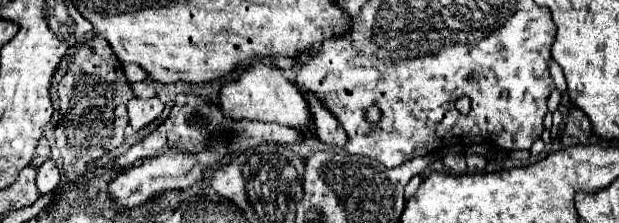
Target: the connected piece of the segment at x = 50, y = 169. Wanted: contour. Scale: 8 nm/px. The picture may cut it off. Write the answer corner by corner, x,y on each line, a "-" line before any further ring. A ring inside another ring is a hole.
48,158
40,168
38,168
38,174
36,174
36,186
42,194
46,192
54,192
60,184
60,170
56,166
56,162
52,158

